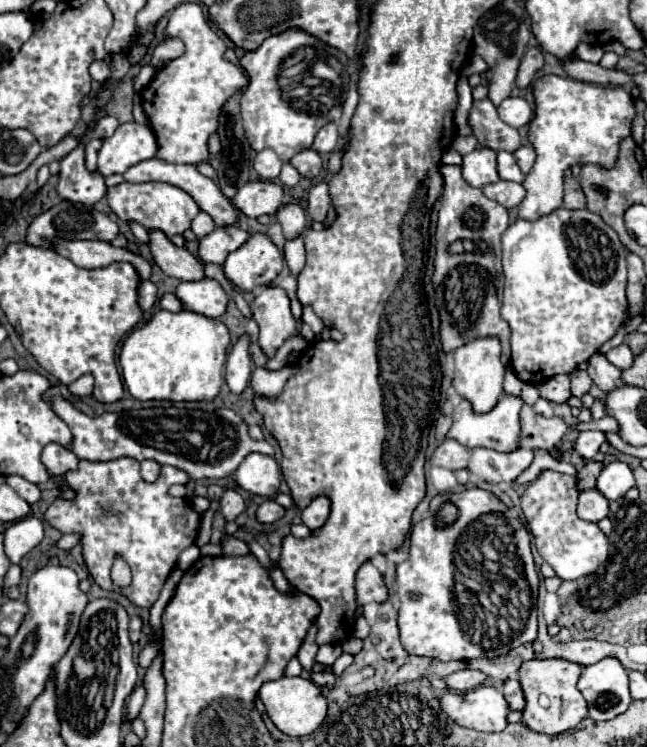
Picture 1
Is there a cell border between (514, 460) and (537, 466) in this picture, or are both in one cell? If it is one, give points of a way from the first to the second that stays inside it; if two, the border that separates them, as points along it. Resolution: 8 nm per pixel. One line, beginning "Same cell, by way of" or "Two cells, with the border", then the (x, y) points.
Two cells, with the border (514, 485), (517, 477), (533, 462), (534, 450)

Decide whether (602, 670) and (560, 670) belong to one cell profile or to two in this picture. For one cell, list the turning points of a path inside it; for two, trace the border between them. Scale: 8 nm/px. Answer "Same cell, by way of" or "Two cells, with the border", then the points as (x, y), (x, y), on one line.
Two cells, with the border (582, 667), (581, 678), (577, 683), (577, 689), (581, 691), (583, 697), (585, 697), (585, 701), (587, 701), (588, 703), (588, 716)

